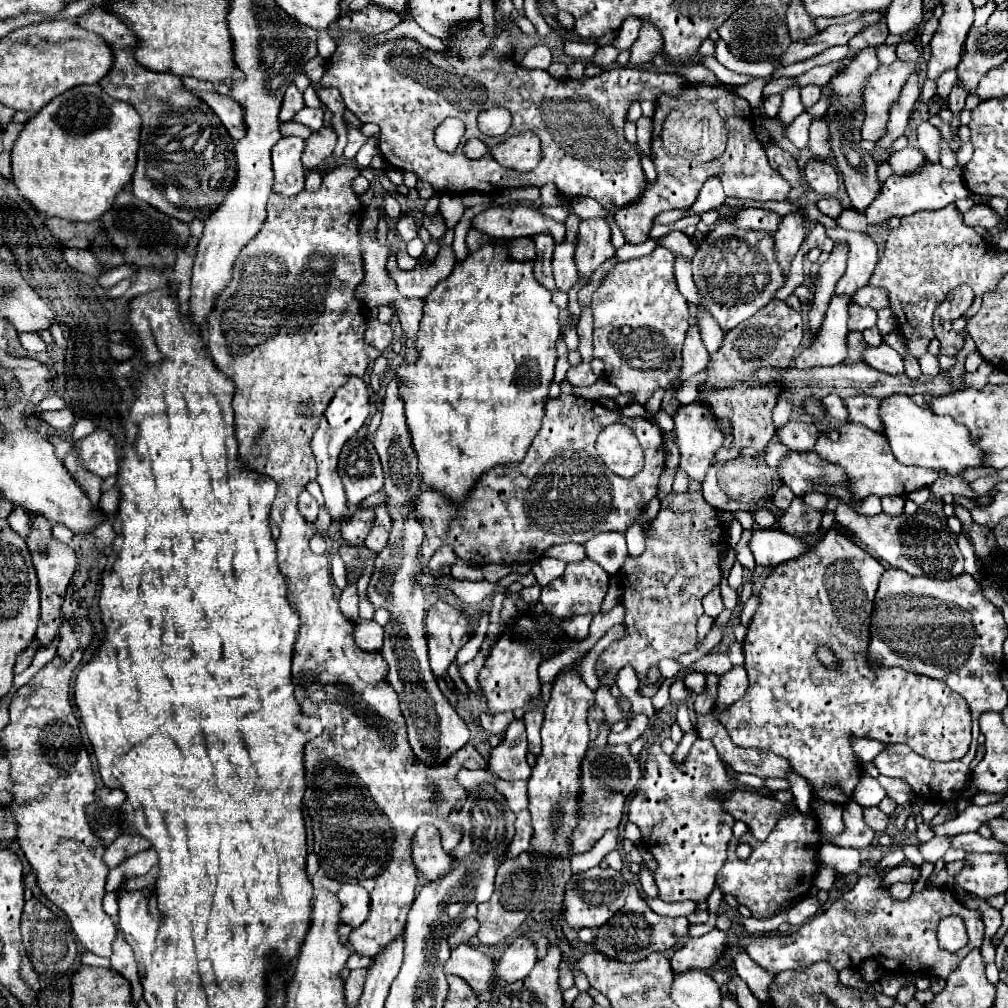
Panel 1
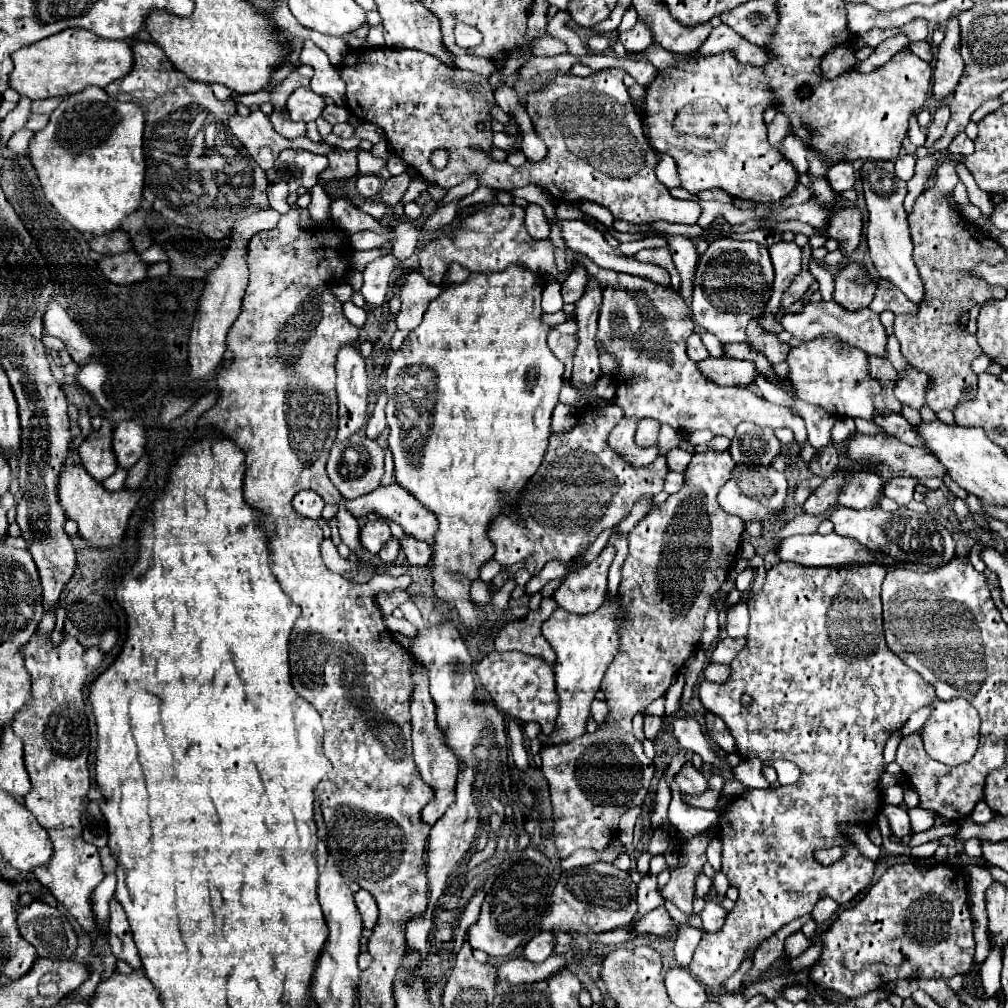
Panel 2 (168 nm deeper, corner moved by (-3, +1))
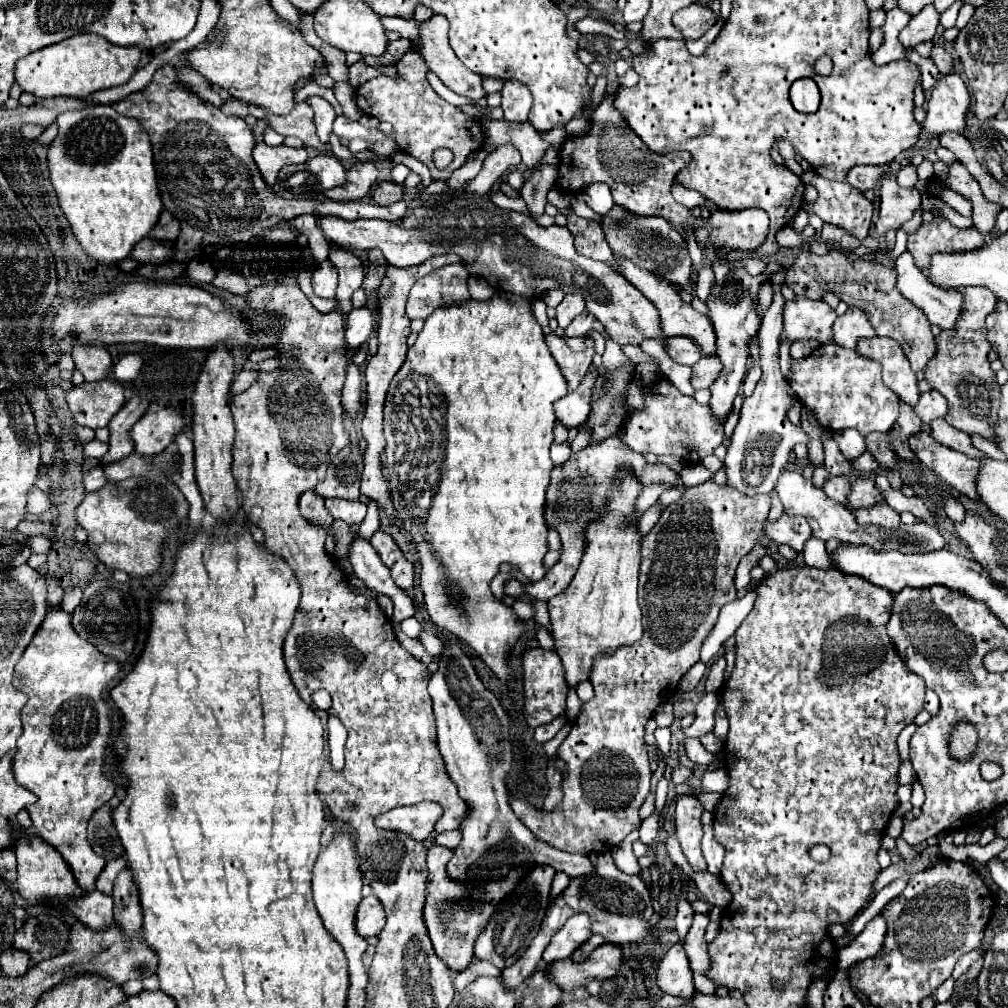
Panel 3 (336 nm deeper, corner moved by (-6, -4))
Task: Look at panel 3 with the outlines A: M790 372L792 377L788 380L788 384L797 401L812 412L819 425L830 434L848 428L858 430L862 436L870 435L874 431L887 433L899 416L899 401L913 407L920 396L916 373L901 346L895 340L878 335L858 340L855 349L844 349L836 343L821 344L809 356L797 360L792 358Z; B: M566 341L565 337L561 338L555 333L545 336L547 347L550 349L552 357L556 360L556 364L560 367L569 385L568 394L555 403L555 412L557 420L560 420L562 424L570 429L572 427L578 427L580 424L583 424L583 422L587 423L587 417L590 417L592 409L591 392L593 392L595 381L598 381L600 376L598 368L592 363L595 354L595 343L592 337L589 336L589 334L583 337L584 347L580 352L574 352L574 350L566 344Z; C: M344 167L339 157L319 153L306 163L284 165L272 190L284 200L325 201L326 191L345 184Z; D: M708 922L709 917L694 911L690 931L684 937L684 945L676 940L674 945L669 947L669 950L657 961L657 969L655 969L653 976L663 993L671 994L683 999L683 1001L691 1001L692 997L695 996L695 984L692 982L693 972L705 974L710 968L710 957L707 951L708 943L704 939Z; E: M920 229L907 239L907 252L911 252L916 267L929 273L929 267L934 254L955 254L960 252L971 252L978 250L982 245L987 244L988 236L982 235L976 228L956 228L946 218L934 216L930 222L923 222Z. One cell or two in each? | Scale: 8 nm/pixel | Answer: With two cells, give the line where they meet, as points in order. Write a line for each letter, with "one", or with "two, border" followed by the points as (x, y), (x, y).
A: two, border (854, 351), (866, 358), (872, 359), (879, 365), (881, 380), (899, 400)
B: two, border (592, 363), (579, 384), (569, 391)
C: one
D: two, border (683, 945), (682, 947), (690, 968), (693, 971)
E: one

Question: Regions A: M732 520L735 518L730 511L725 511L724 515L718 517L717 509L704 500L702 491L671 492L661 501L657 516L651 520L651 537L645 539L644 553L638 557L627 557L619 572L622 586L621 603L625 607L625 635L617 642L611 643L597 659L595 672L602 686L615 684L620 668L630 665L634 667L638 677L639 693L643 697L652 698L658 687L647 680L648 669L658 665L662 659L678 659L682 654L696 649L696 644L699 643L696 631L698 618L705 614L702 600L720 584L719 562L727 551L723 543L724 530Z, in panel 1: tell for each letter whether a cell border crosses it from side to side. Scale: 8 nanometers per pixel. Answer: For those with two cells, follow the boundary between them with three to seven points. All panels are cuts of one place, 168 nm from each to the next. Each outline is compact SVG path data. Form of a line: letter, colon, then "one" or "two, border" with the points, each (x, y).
A: one

